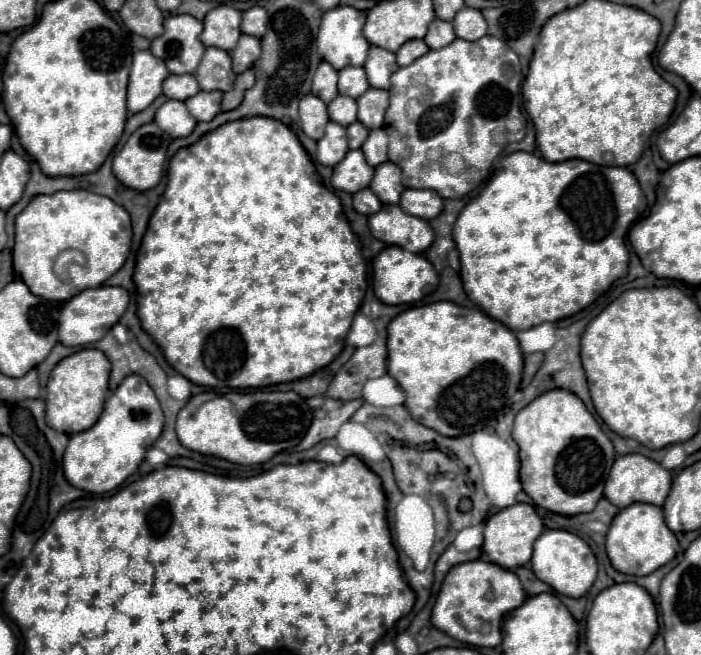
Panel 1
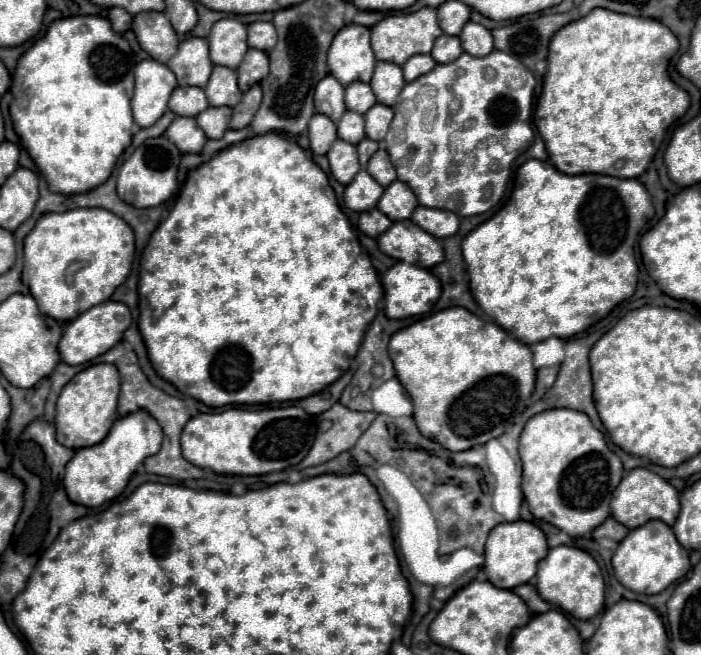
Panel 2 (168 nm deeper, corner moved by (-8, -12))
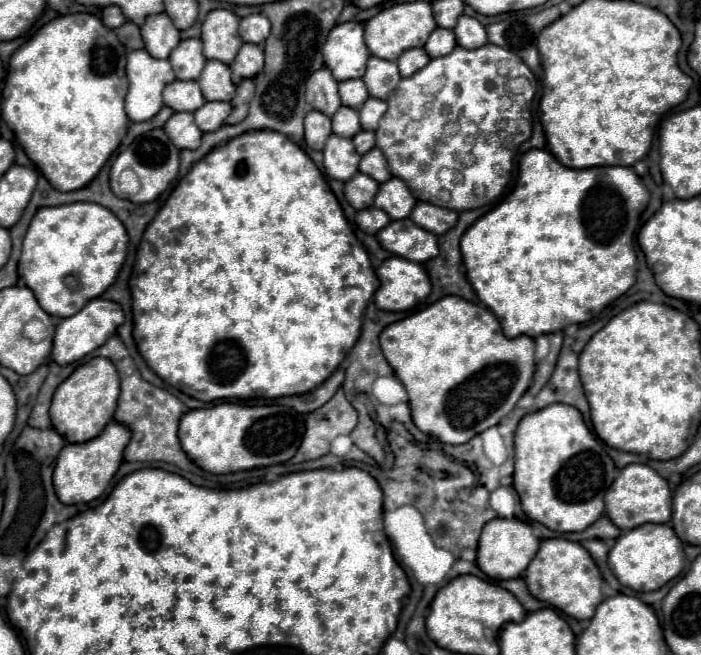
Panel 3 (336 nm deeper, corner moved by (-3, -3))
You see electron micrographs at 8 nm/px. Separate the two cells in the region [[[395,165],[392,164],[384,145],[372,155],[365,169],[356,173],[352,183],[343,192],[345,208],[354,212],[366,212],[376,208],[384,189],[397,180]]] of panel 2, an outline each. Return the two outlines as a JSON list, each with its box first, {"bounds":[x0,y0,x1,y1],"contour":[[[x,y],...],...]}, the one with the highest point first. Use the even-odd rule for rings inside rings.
[{"bounds":[365,145,397,189],"contour":[[[384,145],[376,151],[375,155],[372,155],[365,169],[376,180],[376,183],[380,184],[384,189],[397,180],[395,165],[388,157],[388,151]]]},{"bounds":[343,169,384,212],"contour":[[[361,169],[356,173],[352,183],[345,186],[343,204],[345,208],[354,212],[366,212],[368,209],[377,207],[382,193],[384,193],[384,187],[377,184],[366,169]]]}]

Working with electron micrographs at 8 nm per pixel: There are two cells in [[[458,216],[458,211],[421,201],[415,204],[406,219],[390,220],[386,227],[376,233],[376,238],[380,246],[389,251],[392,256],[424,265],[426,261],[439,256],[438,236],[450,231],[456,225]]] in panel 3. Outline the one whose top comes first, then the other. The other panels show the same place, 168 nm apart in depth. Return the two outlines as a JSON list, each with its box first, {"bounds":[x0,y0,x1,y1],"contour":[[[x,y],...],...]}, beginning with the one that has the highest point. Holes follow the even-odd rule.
[{"bounds":[409,201,458,236],"contour":[[[424,201],[416,203],[409,214],[409,218],[415,224],[430,231],[430,233],[434,233],[435,236],[450,231],[456,225],[458,216],[458,211],[438,207],[438,205]]]},{"bounds":[376,217,439,265],"contour":[[[409,217],[390,220],[386,227],[376,233],[377,241],[392,256],[408,259],[424,265],[439,256],[438,236],[424,230]]]}]

